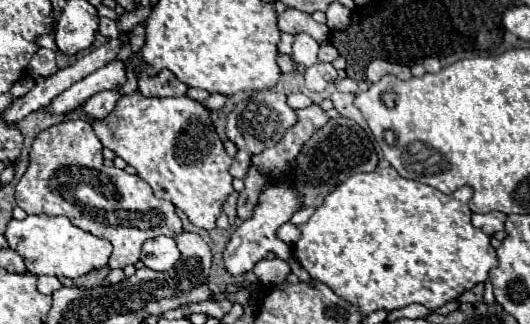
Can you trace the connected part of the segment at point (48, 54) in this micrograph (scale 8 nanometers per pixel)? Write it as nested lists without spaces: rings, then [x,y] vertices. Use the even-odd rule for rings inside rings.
[[[40,49],[36,51],[36,55],[30,59],[30,67],[28,67],[34,75],[42,75],[42,77],[50,77],[58,71],[56,67],[56,59],[54,59],[54,51],[52,49]]]

